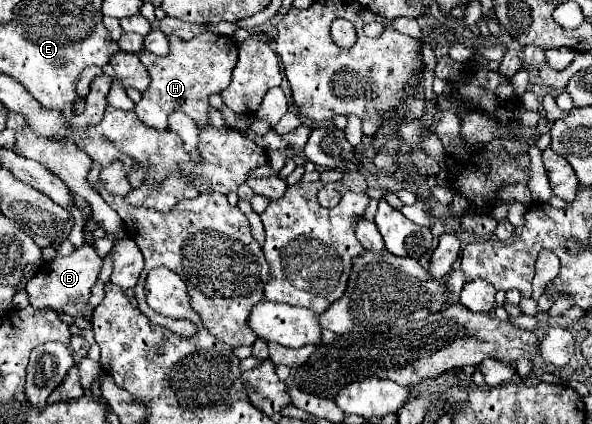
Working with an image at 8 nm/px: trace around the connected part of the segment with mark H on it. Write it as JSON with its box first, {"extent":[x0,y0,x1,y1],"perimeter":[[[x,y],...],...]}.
{"extent":[134,33,238,131],"perimeter":[[[200,33],[190,41],[180,41],[170,37],[170,53],[166,57],[158,57],[150,51],[140,53],[140,61],[150,73],[150,87],[142,93],[142,99],[136,103],[134,111],[138,119],[152,129],[164,131],[168,129],[168,115],[172,111],[184,111],[194,117],[198,127],[210,125],[210,95],[220,93],[230,85],[232,71],[238,61],[238,43],[226,35]]]}

